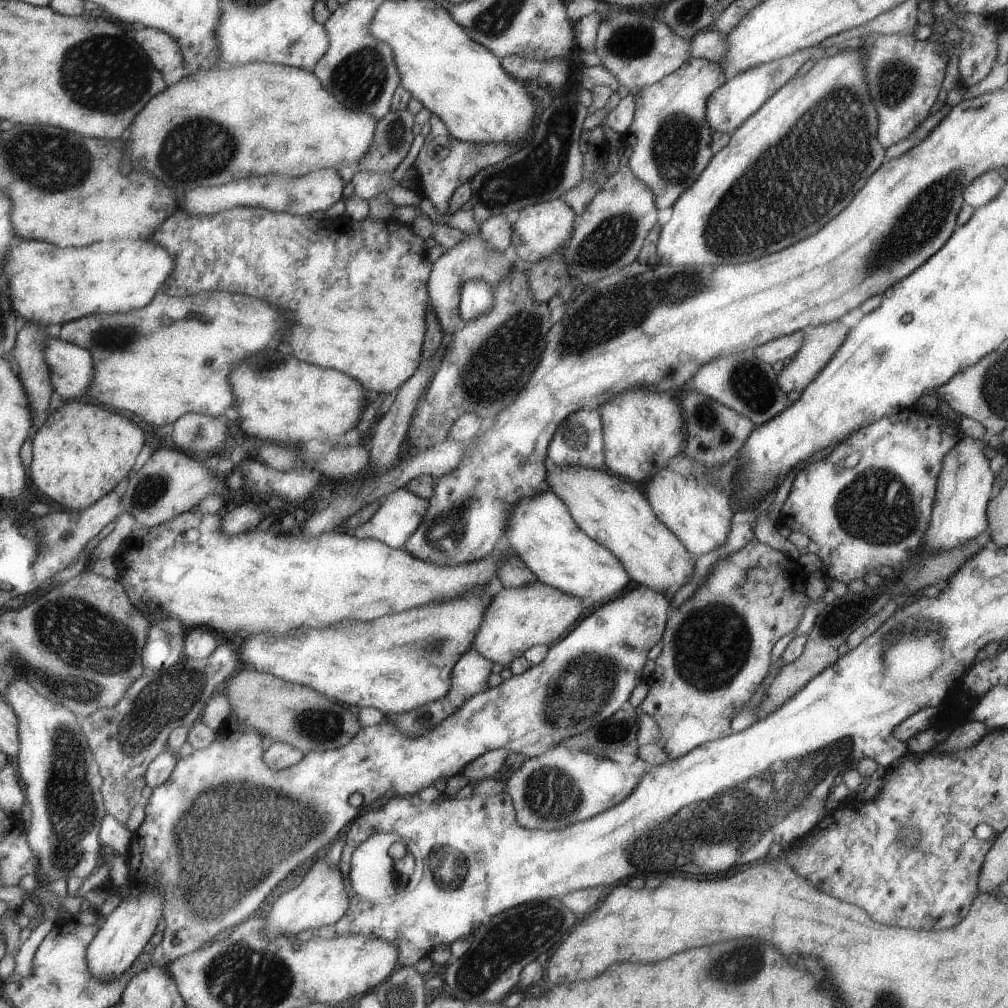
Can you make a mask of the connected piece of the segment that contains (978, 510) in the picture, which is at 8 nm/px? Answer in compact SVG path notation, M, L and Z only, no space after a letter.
M962 432L958 441L942 458L941 470L936 482L935 500L925 532L925 544L931 549L959 547L987 530L986 504L993 486L994 476L985 458L984 439L975 439Z

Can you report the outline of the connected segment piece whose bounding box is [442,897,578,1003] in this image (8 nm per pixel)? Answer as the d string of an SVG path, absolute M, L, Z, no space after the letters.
M560 897L533 900L503 910L470 934L469 948L459 958L449 960L442 981L451 990L451 996L463 1002L499 1003L517 984L521 969L541 952L550 953L567 938L577 921L574 912L562 905Z

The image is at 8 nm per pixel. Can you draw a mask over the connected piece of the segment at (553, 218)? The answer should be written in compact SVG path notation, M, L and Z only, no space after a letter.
M553 199L526 206L517 213L518 217L510 234L511 246L519 259L529 264L549 257L558 249L561 250L570 238L577 220L574 210L569 208L563 199Z

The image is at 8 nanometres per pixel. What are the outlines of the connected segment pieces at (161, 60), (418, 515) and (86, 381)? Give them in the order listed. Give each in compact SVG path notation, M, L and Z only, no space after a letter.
M141 28L135 34L135 42L141 44L151 60L151 64L161 72L169 74L173 70L181 70L183 58L179 54L179 46L175 46L175 40L159 30Z
M404 487L395 489L387 494L380 502L380 507L374 512L370 519L367 519L362 525L350 531L358 539L375 539L394 549L403 548L405 541L412 532L419 526L423 520L428 502L421 497L411 494Z
M59 337L46 340L43 358L49 371L52 390L57 392L61 398L67 400L85 399L87 387L90 385L93 369L89 352L79 348L76 344L62 341Z

